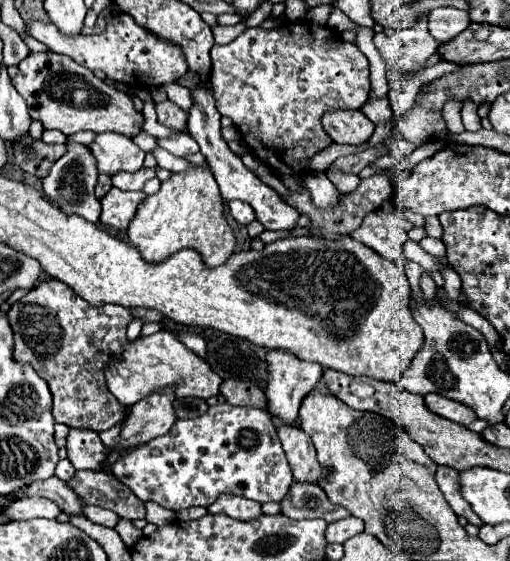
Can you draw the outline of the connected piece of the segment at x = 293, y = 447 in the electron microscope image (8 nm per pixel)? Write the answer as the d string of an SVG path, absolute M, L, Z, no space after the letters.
M279 425L277 435L281 439L287 461L293 469L295 481L317 481L327 473L315 457L315 447L311 443L311 437L303 429L293 425Z

